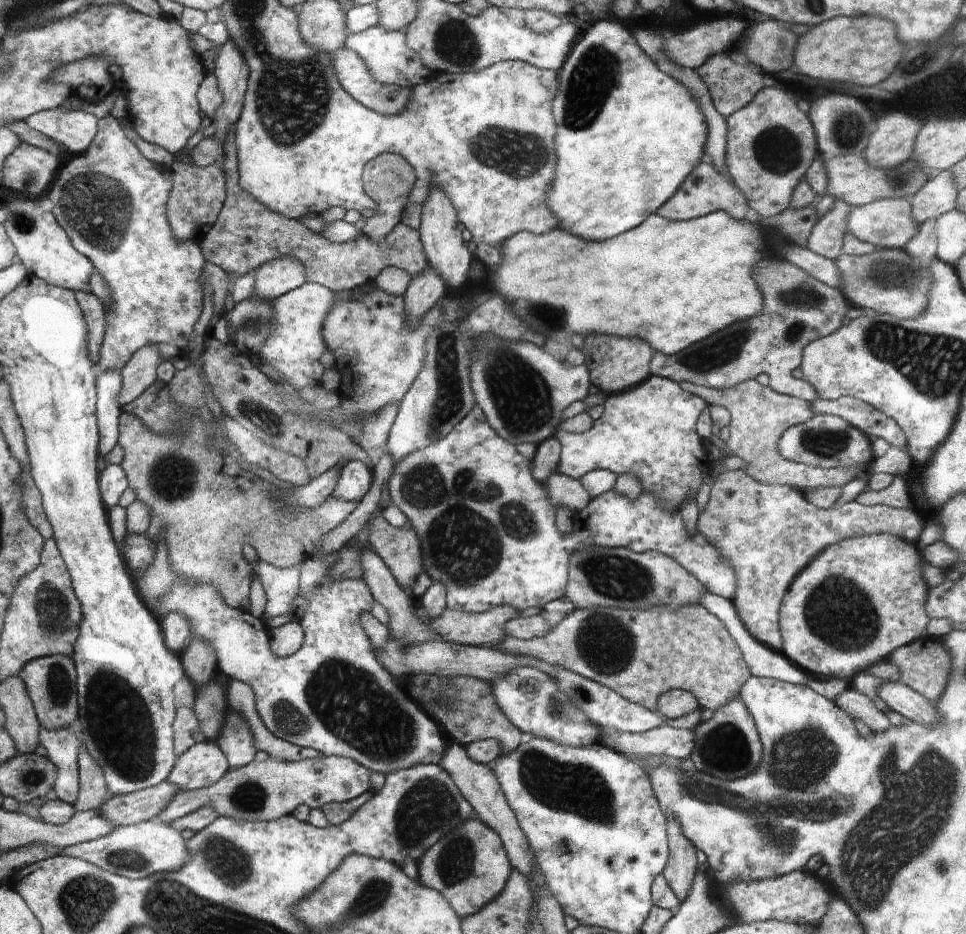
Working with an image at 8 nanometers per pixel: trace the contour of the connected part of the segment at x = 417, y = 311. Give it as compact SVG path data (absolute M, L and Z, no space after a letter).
M428 266L420 274L412 277L403 295L409 323L411 325L419 323L424 314L447 294L447 283L434 267Z

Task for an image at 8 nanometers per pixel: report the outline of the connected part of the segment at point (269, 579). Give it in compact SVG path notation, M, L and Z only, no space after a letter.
M259 558L254 564L256 574L260 576L260 582L266 590L266 618L277 618L286 616L290 612L290 606L294 598L298 595L298 578L300 577L300 568L303 562L292 566L292 568L276 568Z

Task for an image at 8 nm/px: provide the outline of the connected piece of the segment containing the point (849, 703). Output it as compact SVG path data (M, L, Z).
M851 687L838 695L834 702L852 718L862 720L873 734L884 733L891 728L891 723L885 714L880 712L878 706Z

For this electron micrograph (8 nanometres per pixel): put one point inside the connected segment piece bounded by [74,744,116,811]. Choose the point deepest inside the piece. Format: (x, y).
(95, 792)

